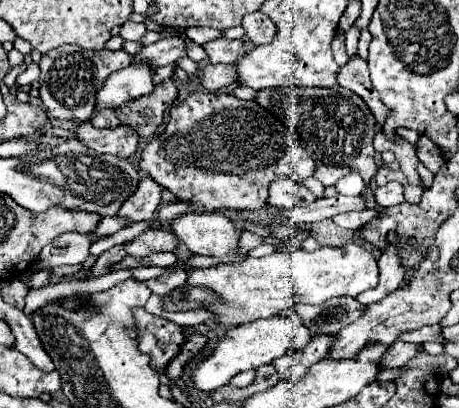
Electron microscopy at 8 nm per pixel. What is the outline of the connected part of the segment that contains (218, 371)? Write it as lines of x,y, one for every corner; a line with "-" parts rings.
275,315
275,317
269,317
269,319
251,321
247,325
231,327
221,337
221,341
217,343
213,355
203,359
195,367
195,371
193,371
195,387
201,389
201,391
219,389
219,387
227,385
227,381
233,375
237,375
241,371
247,371
247,369
257,369
257,367
261,367
265,363
271,363
273,359
281,357
287,351
303,349
303,347
307,347
311,343
311,339
313,339
313,333
305,327
301,317
297,317
297,315
289,315
289,317
287,315

